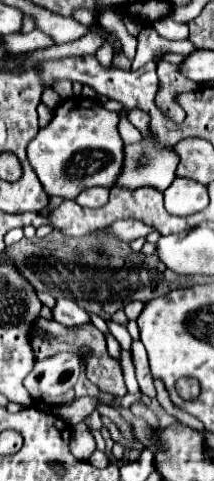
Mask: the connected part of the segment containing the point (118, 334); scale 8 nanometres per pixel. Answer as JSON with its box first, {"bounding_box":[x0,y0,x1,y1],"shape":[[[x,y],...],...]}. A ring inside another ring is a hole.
{"bounding_box":[107,321,133,353],"shape":[[[107,321],[107,325],[109,325],[109,331],[115,335],[115,339],[121,343],[121,347],[131,353],[131,343],[133,343],[133,339],[131,339],[129,331],[127,331],[123,325],[117,325],[117,323],[113,323],[113,321]]]}

